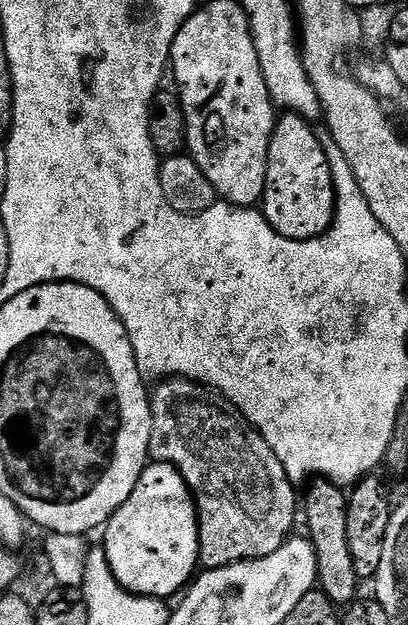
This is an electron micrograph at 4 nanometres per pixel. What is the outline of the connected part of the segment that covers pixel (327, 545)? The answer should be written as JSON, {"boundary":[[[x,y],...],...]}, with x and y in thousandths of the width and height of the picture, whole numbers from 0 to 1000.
{"boundary":[[[784,763],[770,765],[755,774],[755,779],[757,787],[743,792],[743,830],[748,824],[748,843],[757,848],[752,861],[767,870],[772,891],[777,893],[777,931],[782,944],[819,968],[853,968],[877,957],[875,931],[880,931],[880,922],[865,902],[855,867],[850,866],[850,814],[855,813],[855,802],[848,787],[836,787],[843,784],[828,774],[811,773],[804,766]]]}

